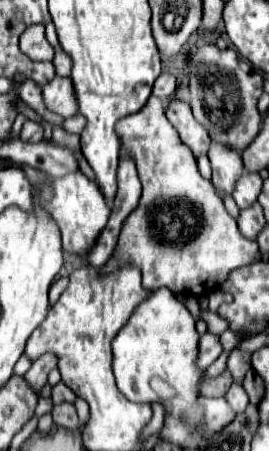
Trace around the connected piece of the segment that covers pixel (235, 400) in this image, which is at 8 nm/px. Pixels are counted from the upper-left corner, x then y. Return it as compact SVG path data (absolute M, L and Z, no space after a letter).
M233 384L233 386L227 390L225 400L227 400L227 404L231 406L231 410L233 410L235 414L241 414L241 412L247 408L247 404L249 404L249 398L247 398L243 386L239 386L239 384Z

